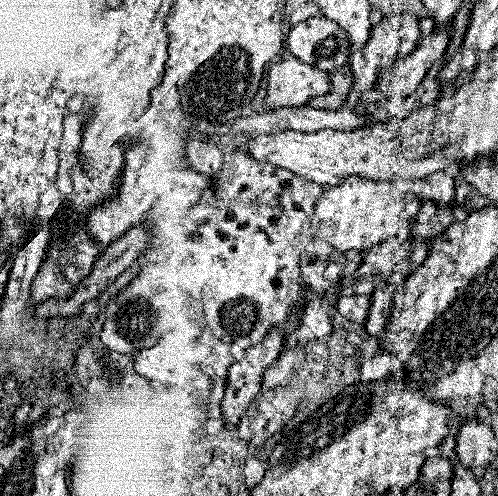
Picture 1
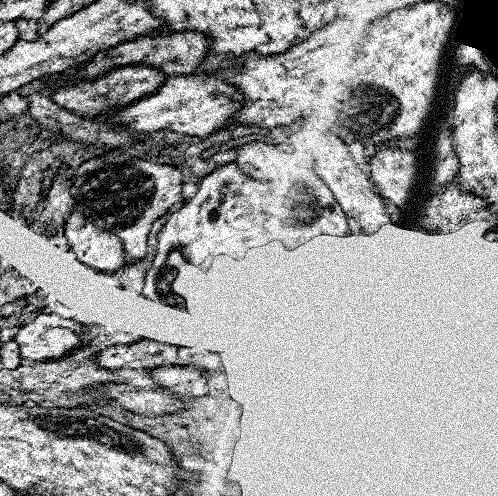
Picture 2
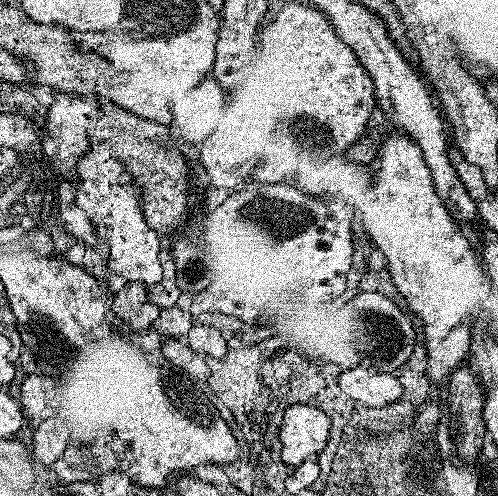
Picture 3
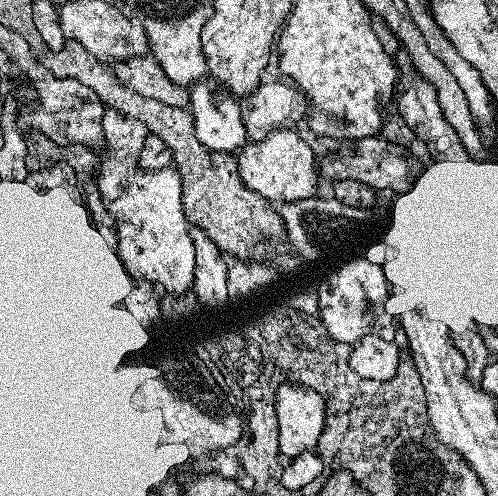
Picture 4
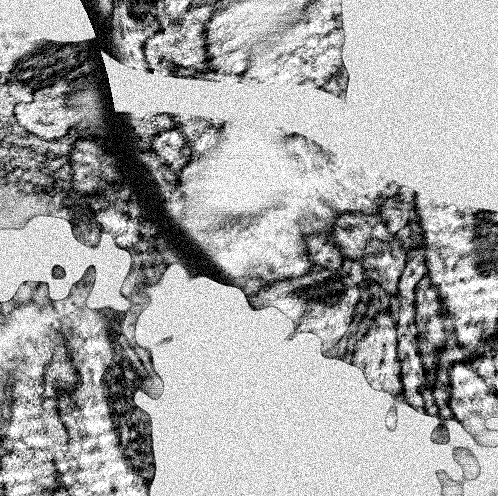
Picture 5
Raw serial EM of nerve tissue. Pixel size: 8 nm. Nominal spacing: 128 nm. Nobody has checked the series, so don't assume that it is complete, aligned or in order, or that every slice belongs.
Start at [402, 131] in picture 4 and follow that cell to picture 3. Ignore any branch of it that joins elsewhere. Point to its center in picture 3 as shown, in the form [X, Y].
[360, 152]

